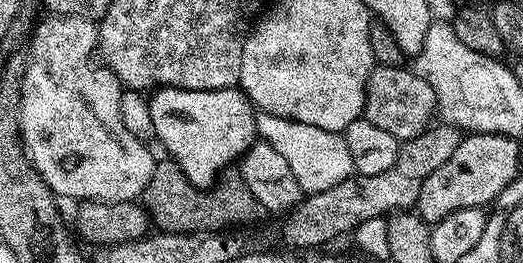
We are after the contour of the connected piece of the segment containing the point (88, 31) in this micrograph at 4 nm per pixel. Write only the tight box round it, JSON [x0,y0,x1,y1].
[19,17,157,203]

